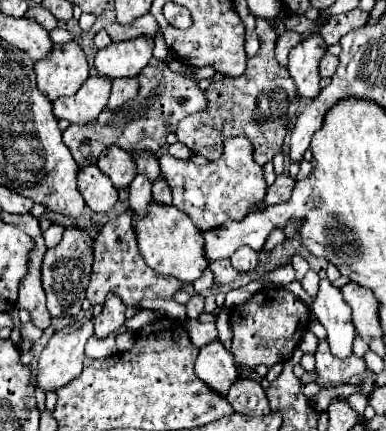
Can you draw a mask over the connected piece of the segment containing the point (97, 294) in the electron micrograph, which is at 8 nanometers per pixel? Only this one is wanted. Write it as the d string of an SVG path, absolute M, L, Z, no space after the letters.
M130 209L124 211L122 215L114 217L114 219L110 219L108 223L104 223L98 237L94 239L92 251L94 251L94 263L92 263L90 285L86 289L86 299L92 305L104 305L106 297L110 293L114 293L114 295L118 295L122 299L124 305L134 307L144 297L170 299L182 287L182 283L176 281L176 277L158 275L152 267L148 267L144 257L140 257L140 249L138 249Z

